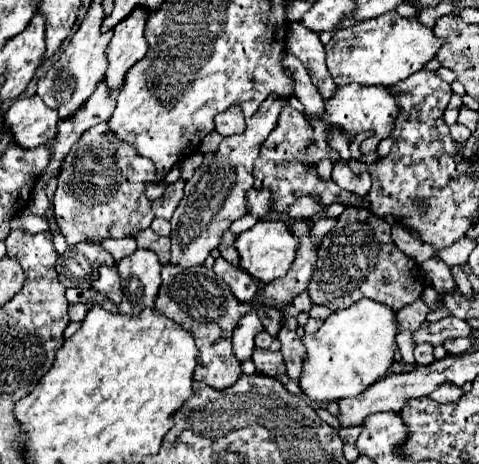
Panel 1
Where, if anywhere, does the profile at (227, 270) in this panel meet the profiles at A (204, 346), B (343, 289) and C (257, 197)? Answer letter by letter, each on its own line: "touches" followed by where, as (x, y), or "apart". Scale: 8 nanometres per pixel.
A: touches (230, 287)
B: apart
C: apart

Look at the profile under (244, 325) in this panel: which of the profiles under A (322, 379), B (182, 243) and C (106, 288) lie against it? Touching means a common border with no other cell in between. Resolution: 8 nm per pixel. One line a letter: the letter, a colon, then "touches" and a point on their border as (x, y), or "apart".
A: apart
B: apart
C: apart

